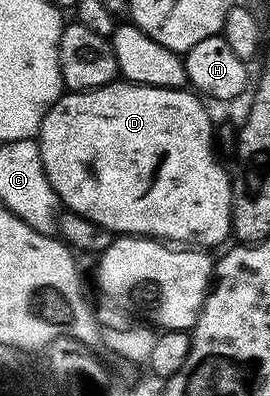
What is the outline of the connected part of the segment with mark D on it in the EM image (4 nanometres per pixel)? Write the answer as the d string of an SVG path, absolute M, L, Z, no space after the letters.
M119 79L112 85L99 89L83 89L81 91L66 91L58 102L45 110L42 115L42 125L36 136L38 150L44 163L44 171L56 191L59 202L69 212L78 213L88 218L92 223L109 229L115 235L137 235L161 239L167 243L185 243L190 247L210 247L218 245L227 236L231 236L230 220L232 219L232 184L231 174L226 174L224 166L218 162L214 154L214 125L210 122L210 113L205 109L203 98L189 88L169 89L168 87L152 87L151 85L136 85L125 79Z

